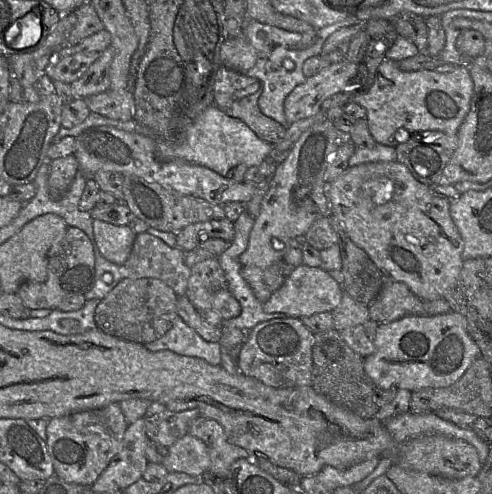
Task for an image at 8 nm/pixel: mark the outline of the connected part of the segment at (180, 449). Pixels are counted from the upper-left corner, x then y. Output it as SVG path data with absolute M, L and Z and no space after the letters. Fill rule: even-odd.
M188 433L168 447L162 465L169 473L184 473L193 477L209 474L210 455L206 444Z

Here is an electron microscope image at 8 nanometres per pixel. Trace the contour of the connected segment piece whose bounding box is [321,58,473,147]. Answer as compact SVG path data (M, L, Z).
M384 58L379 64L374 80L364 90L346 90L328 97L321 105L321 109L328 110L333 107L343 107L348 102L355 102L366 109L366 119L369 130L376 143L396 147L399 143L407 141L415 133L444 132L457 133L469 109L473 94L473 81L467 66L456 67L451 72L439 73L435 70L403 71L398 61Z

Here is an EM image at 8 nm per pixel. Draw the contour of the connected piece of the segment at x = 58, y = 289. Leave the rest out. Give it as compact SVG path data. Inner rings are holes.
M68 227L62 240L51 247L47 254L47 279L44 282L25 281L18 290L25 308L30 310L53 310L66 298L84 295L88 292L95 278L95 256L92 242L79 228Z

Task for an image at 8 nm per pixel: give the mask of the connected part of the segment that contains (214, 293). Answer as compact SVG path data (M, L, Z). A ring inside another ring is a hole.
M218 257L206 259L190 268L186 296L198 311L215 311L224 320L241 313L241 305L229 291Z

